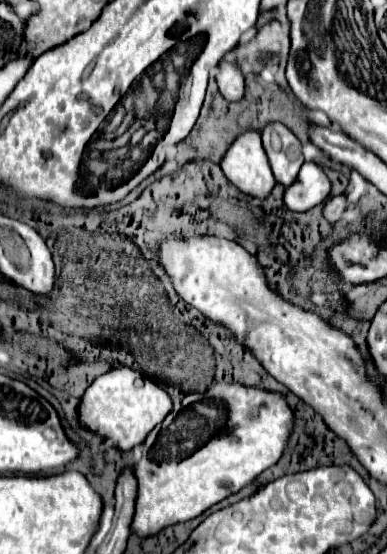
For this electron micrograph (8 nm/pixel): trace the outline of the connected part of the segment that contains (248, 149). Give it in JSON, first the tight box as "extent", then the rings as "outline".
{"extent":[220,131,276,199],"outline":[[[256,131],[242,133],[230,145],[220,167],[224,171],[224,177],[228,177],[232,185],[250,197],[264,199],[276,185],[260,133]]]}

